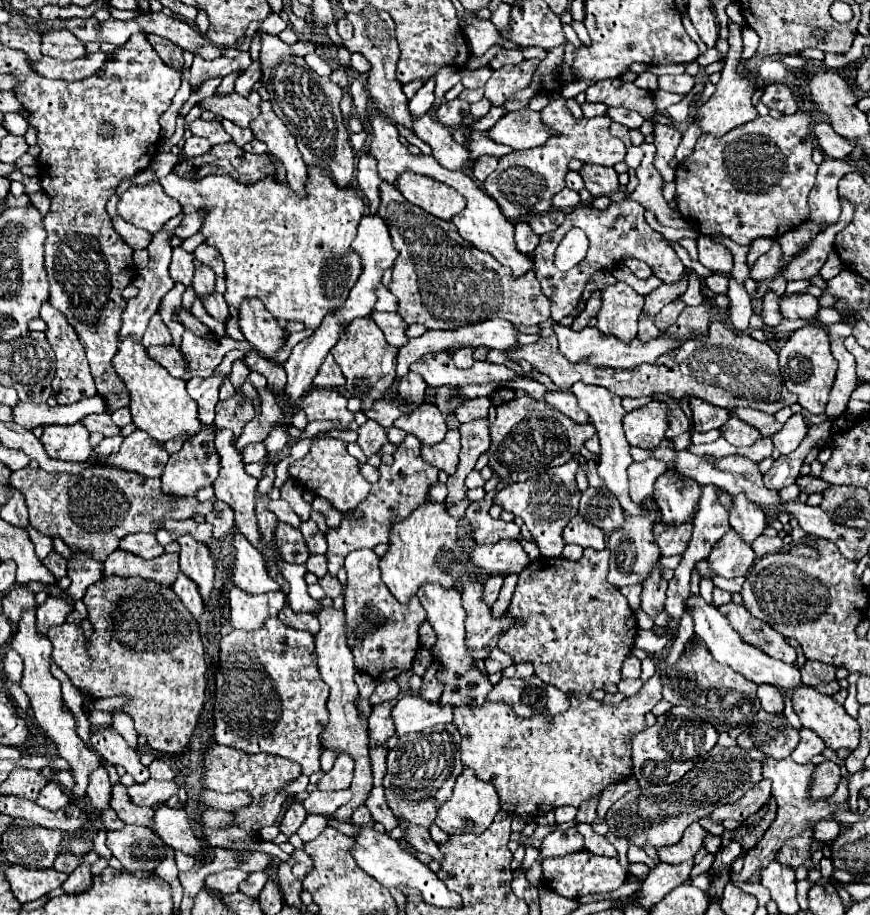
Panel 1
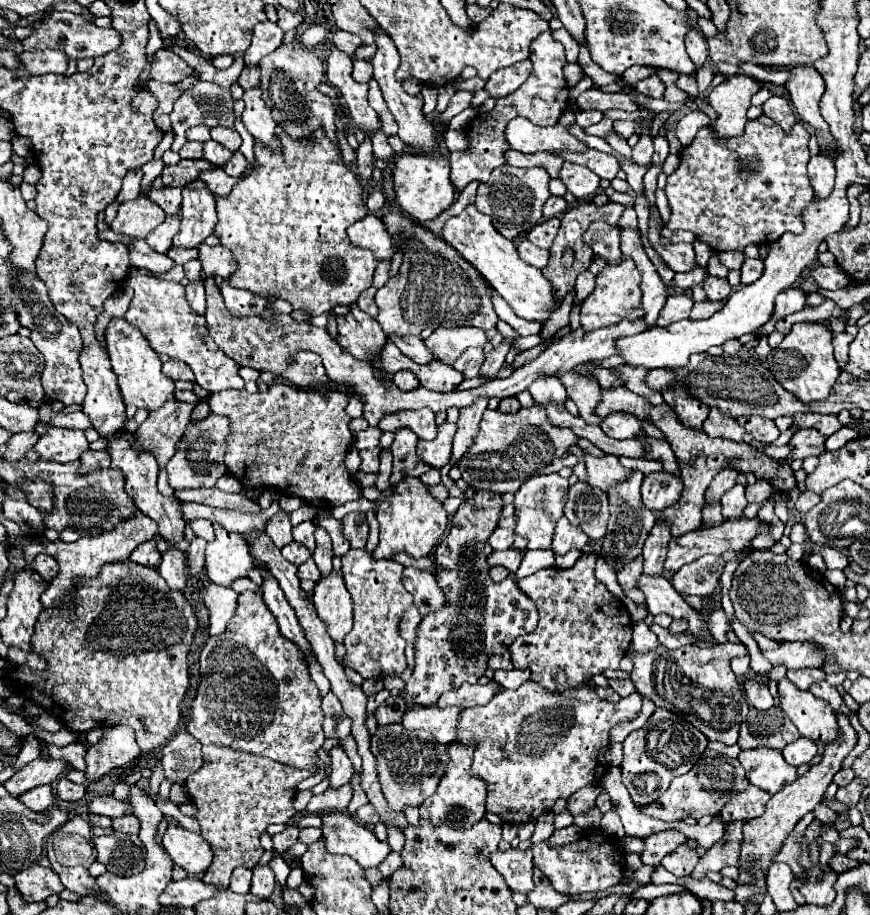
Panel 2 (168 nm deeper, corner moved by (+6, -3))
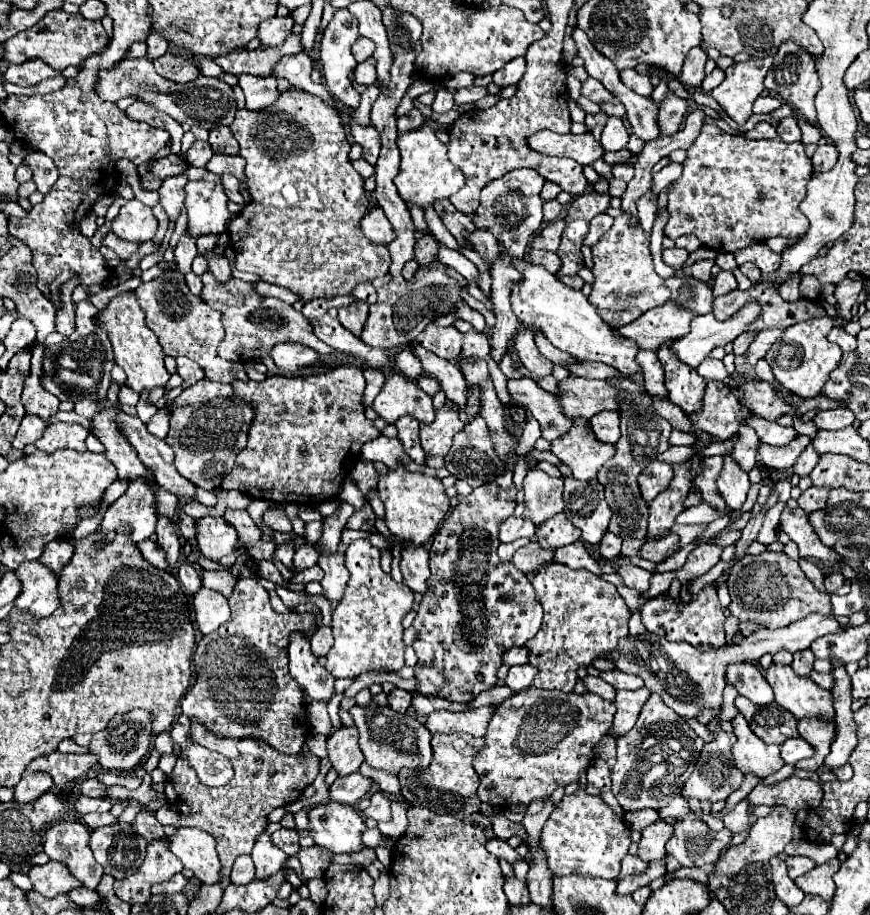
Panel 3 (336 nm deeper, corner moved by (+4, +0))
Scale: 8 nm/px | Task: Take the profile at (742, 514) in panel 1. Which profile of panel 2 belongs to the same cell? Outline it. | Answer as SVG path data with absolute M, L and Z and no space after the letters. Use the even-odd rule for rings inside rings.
M735 484L731 490L725 492L725 498L721 498L721 504L723 504L723 516L725 516L727 520L731 520L731 518L741 518L743 508L747 506L745 486Z

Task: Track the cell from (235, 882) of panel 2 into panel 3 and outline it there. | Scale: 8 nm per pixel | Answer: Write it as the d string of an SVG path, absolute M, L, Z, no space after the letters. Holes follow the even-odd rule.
M243 855L235 861L233 865L233 871L231 871L231 881L235 885L247 885L251 883L255 877L255 867L253 867L253 861L249 855Z

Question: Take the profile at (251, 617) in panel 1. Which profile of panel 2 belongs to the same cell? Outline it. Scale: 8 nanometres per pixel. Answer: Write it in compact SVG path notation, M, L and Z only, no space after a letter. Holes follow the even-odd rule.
M209 584L203 596L203 604L209 610L209 634L217 636L225 630L225 624L233 618L237 608L237 592L225 586Z

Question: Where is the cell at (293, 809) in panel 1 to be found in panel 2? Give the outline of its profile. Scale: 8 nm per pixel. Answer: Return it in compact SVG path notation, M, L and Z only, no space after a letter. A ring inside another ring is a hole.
M293 824L293 826L287 826L283 832L275 834L273 836L273 848L279 852L279 854L285 854L299 838L299 828Z

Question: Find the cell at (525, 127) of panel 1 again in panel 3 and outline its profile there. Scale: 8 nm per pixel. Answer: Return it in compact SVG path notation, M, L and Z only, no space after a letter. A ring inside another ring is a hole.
M543 129L527 137L527 143L537 153L571 157L581 165L593 165L593 161L603 155L603 147L595 141L591 133L573 135L573 133L555 133L555 131Z

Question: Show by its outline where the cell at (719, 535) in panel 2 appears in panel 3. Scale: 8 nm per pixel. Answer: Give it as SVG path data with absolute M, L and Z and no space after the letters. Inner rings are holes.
M669 533L667 537L663 537L659 541L645 541L641 547L641 557L655 561L655 563L661 563L667 559L669 551L677 545L679 545L679 537L675 533Z

